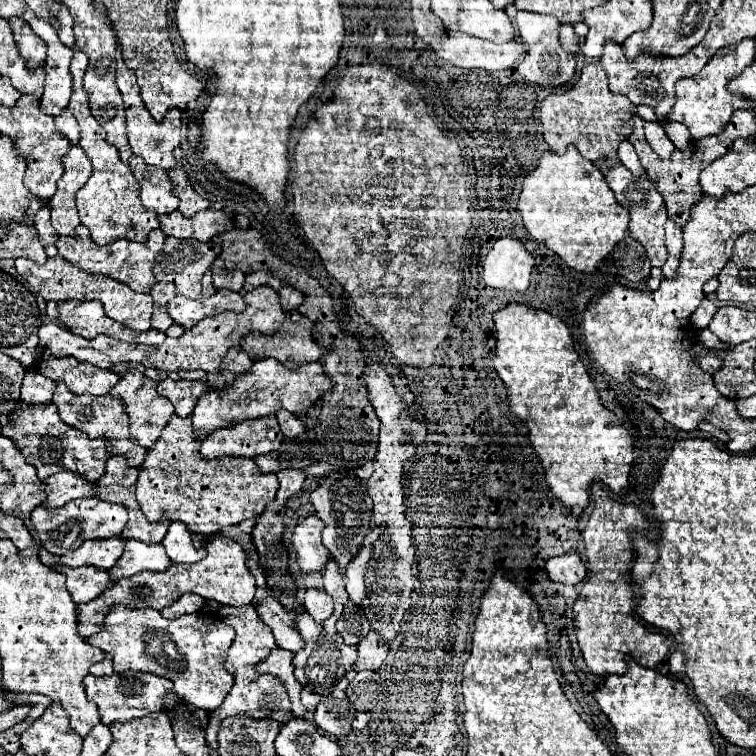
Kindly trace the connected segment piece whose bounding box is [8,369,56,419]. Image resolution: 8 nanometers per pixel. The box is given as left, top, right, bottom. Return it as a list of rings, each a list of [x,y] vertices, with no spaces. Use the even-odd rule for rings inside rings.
[[[28,369],[24,375],[24,381],[22,381],[20,401],[14,407],[14,411],[8,415],[8,419],[14,419],[24,409],[24,405],[28,405],[28,407],[50,405],[52,395],[54,395],[54,387],[56,387],[56,381],[44,377],[36,369]]]

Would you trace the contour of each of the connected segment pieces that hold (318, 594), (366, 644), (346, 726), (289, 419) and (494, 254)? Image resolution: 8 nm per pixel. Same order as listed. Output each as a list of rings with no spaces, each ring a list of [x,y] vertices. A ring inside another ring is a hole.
[[[306,589],[304,607],[318,623],[322,623],[332,615],[332,597],[322,589]]]
[[[370,631],[368,637],[358,645],[358,661],[354,663],[354,671],[378,671],[382,663],[388,657],[388,645],[380,643],[380,635],[376,631]]]
[[[334,687],[330,695],[322,697],[322,701],[314,711],[314,721],[318,723],[318,727],[334,737],[348,735],[352,731],[354,717],[356,717],[356,709],[348,701],[346,693],[338,687]]]
[[[278,411],[278,423],[280,423],[284,435],[298,437],[300,433],[306,431],[306,425],[304,425],[296,415],[292,415],[292,413],[288,413],[288,411]]]
[[[500,237],[484,259],[484,281],[488,287],[526,291],[530,285],[530,271],[534,257],[514,237]]]

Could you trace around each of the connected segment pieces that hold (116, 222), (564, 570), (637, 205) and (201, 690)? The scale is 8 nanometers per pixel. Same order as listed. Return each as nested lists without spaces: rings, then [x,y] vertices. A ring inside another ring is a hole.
[[[74,53],[72,63],[70,63],[70,73],[72,73],[72,83],[74,83],[74,93],[70,97],[68,109],[74,113],[78,125],[80,125],[80,141],[78,145],[86,151],[90,157],[94,171],[88,183],[78,191],[76,195],[76,207],[80,213],[80,221],[90,229],[92,241],[98,245],[108,245],[116,239],[130,239],[144,243],[148,239],[148,233],[158,229],[158,217],[154,211],[146,209],[140,203],[140,185],[134,179],[130,167],[120,161],[120,155],[114,145],[106,143],[106,133],[98,125],[98,121],[92,117],[90,107],[88,107],[88,95],[82,89],[82,77],[86,73],[88,57],[84,53]]]
[[[566,553],[560,557],[552,557],[546,561],[546,571],[552,581],[562,585],[576,585],[584,581],[586,567],[578,553]]]
[[[616,165],[616,169],[610,169],[606,173],[606,183],[612,187],[616,201],[628,209],[630,213],[630,235],[640,241],[640,245],[646,249],[646,257],[652,267],[662,267],[666,261],[666,245],[664,245],[664,223],[668,219],[664,201],[660,199],[660,193],[656,193],[656,185],[648,181],[648,175],[644,173],[642,177],[634,177],[624,165]]]
[[[116,605],[116,609],[112,609],[112,613],[108,613],[106,623],[104,623],[104,629],[102,629],[100,633],[92,635],[92,637],[86,639],[86,641],[90,641],[90,645],[94,645],[94,647],[98,647],[98,649],[102,649],[102,651],[106,651],[106,653],[110,653],[110,655],[114,657],[114,671],[122,673],[122,671],[132,669],[132,671],[148,671],[148,673],[154,673],[154,675],[166,677],[166,679],[174,681],[174,693],[176,693],[180,699],[184,699],[186,703],[192,703],[192,705],[196,705],[196,707],[200,707],[200,709],[204,709],[204,711],[208,711],[208,713],[212,713],[212,711],[224,701],[224,697],[228,695],[228,691],[230,691],[232,685],[234,685],[234,677],[224,669],[226,653],[228,653],[228,649],[230,649],[230,645],[232,645],[232,641],[234,641],[234,629],[232,629],[230,625],[226,625],[224,621],[220,621],[218,617],[208,615],[208,613],[192,613],[192,615],[184,615],[184,617],[180,617],[180,619],[164,619],[156,609],[150,609],[150,607],[130,611],[130,609],[124,609],[124,607]]]

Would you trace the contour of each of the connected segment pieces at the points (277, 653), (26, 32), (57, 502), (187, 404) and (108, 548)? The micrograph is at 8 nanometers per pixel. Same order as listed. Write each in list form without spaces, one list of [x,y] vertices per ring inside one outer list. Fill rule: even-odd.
[[[276,647],[266,661],[262,661],[258,665],[260,673],[272,673],[276,677],[280,677],[280,681],[284,681],[284,687],[288,689],[288,695],[292,699],[292,711],[296,717],[304,717],[306,709],[304,705],[300,703],[300,691],[302,691],[302,685],[296,681],[294,677],[294,667],[292,667],[292,653]]]
[[[12,17],[8,23],[10,23],[14,35],[18,37],[16,45],[18,45],[20,55],[26,59],[28,71],[42,67],[46,61],[46,47],[42,45],[42,41],[36,39],[36,35],[28,29],[28,25],[24,25],[18,17]]]
[[[68,471],[56,473],[46,481],[42,481],[42,491],[46,493],[44,505],[48,509],[66,505],[66,501],[76,497],[92,497],[92,489],[94,483],[88,483],[78,473],[68,473]]]
[[[164,379],[158,383],[158,393],[162,397],[166,397],[168,401],[172,401],[172,405],[176,407],[176,415],[178,417],[188,417],[198,399],[208,391],[208,383],[204,381],[172,381],[172,379]]]
[[[112,537],[112,541],[84,541],[84,545],[80,545],[80,549],[66,553],[62,557],[56,557],[52,553],[48,553],[46,549],[40,549],[40,561],[46,567],[56,567],[64,565],[64,567],[96,567],[96,569],[110,569],[122,553],[122,545],[124,541],[120,537]]]

